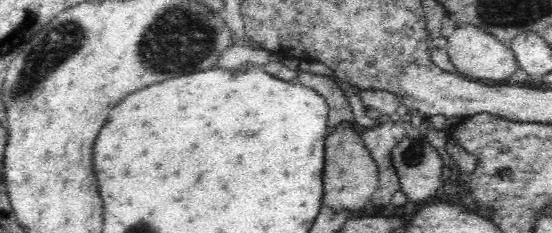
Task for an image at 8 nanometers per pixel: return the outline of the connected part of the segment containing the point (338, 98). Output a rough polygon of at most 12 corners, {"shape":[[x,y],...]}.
{"shape":[[306,70],[296,80],[329,104],[328,131],[353,122],[349,97],[327,75]]}

